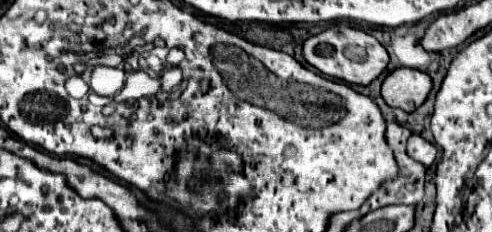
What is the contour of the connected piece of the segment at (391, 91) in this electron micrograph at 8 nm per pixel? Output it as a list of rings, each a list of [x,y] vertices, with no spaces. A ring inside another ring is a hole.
[[[398,68],[382,84],[382,96],[388,106],[414,112],[432,92],[432,78],[414,68]]]

